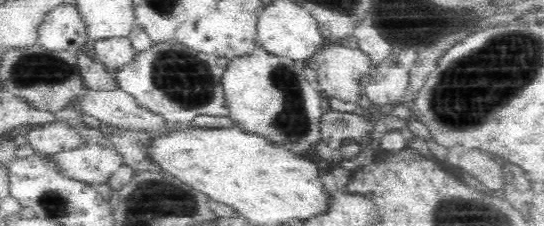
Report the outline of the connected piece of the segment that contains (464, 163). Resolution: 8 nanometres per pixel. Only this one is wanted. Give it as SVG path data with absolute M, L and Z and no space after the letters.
M456 145L448 148L448 165L456 165L470 175L474 175L480 183L484 183L490 189L502 187L502 165L496 163L492 157L488 157L482 151L466 149L464 145Z

